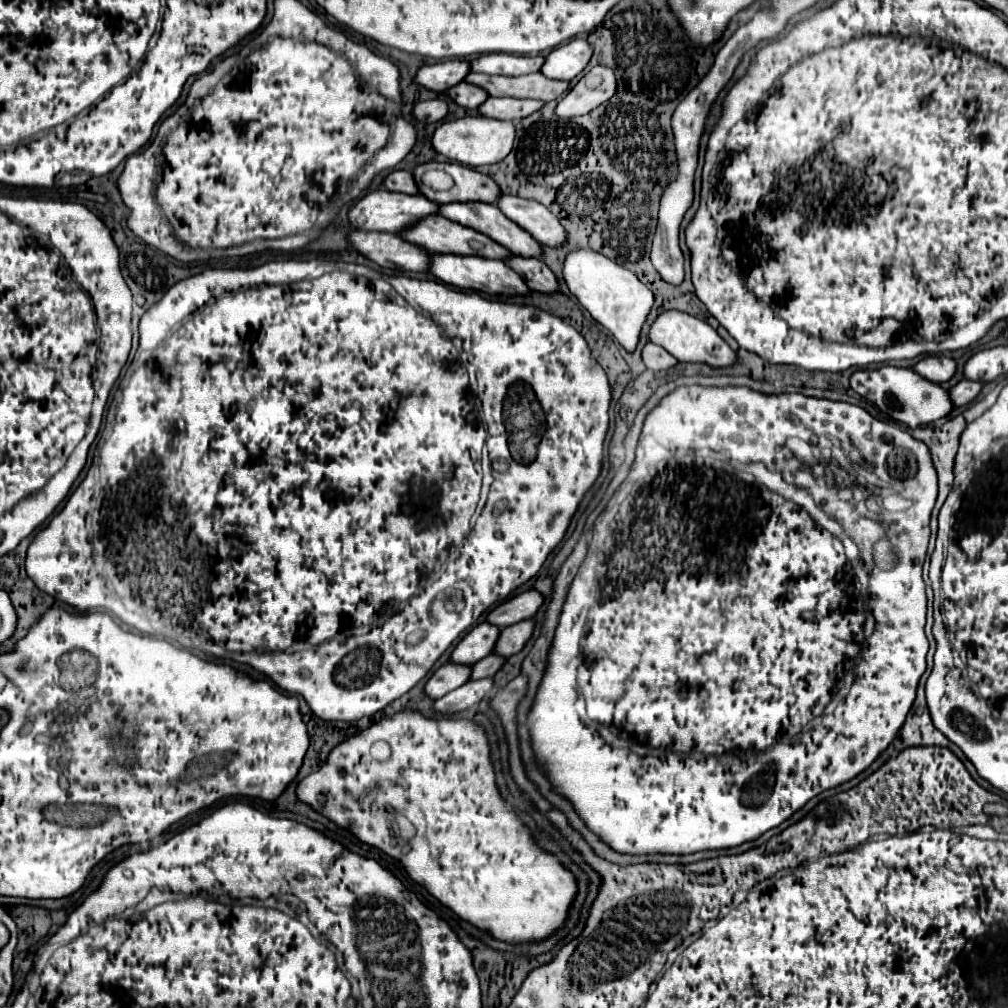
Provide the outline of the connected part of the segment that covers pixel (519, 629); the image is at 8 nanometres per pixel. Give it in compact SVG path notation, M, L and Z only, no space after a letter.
M529 619L505 627L495 643L493 653L501 655L501 657L511 657L511 655L519 653L523 649L523 645L529 641L531 631L533 631L533 621L529 621Z

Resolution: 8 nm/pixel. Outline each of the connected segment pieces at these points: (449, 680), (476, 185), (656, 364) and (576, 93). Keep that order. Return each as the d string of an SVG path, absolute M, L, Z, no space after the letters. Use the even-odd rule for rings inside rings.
M447 663L443 667L439 667L429 681L425 683L425 695L429 699L439 699L445 693L461 687L463 683L469 681L471 675L471 667L467 665L455 665L455 663Z
M421 163L413 171L413 177L417 179L419 193L427 199L433 199L435 203L453 203L453 201L483 201L483 203L495 203L499 197L499 187L495 181L471 167L459 165L459 163ZM429 169L441 169L449 173L455 181L455 185L449 191L433 191L421 183L421 175Z
M645 343L643 351L641 351L641 359L643 359L645 367L651 371L665 371L677 363L677 359L673 355L669 355L663 347L653 345L653 343Z
M593 67L585 73L577 85L559 99L555 107L557 117L585 115L597 105L605 103L615 95L615 73L607 67Z

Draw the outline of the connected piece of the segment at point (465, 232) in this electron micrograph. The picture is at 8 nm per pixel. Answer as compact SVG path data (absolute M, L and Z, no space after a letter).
M433 215L433 219L421 219L421 223L417 223L417 227L409 227L409 231L399 231L397 233L399 237L403 237L405 241L429 251L429 253L459 253L459 255L479 255L479 257L485 257L485 259L505 259L509 257L509 251L495 243L493 239L489 239L487 235L475 231L475 229L469 229L469 227L463 227L455 221L449 221L441 215Z

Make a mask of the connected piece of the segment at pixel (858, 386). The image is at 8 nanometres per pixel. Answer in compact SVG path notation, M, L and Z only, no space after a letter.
M895 365L855 371L851 375L851 389L855 393L859 393L861 397L865 397L867 401L875 403L883 415L887 415L889 419L899 421L907 427L919 427L919 425L933 423L933 421L945 417L953 409L953 403L949 401L949 393L945 389L923 379L913 369L895 367Z

